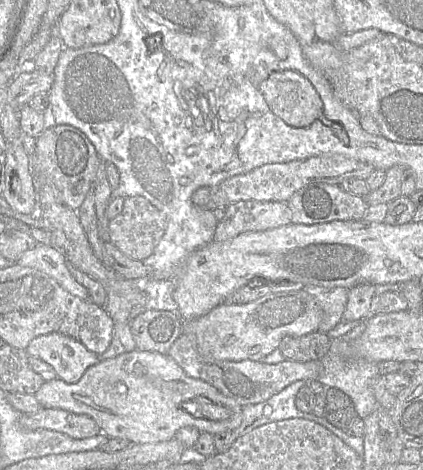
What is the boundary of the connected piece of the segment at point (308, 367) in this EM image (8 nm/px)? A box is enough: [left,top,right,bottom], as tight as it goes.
[167,332,323,407]

